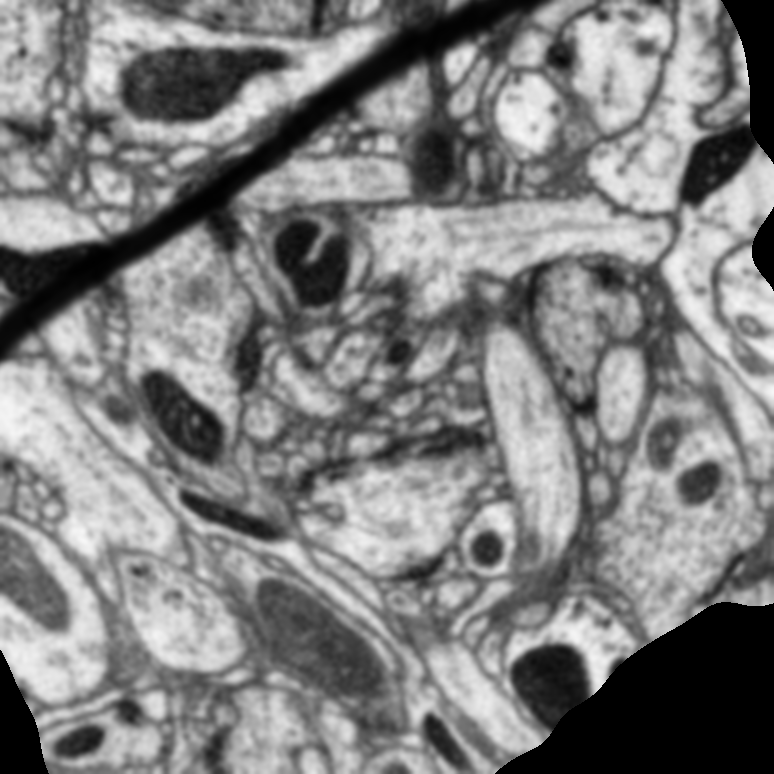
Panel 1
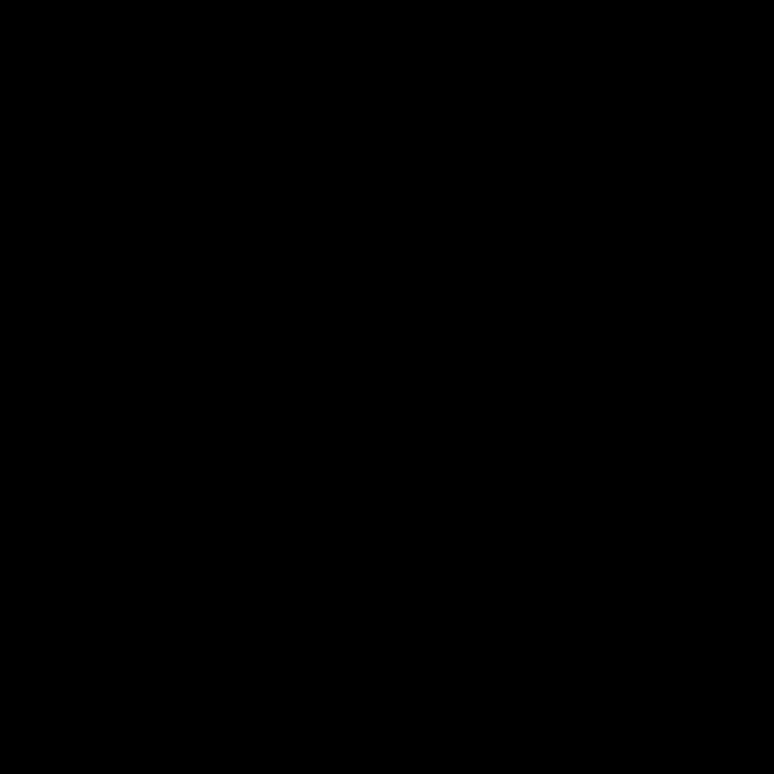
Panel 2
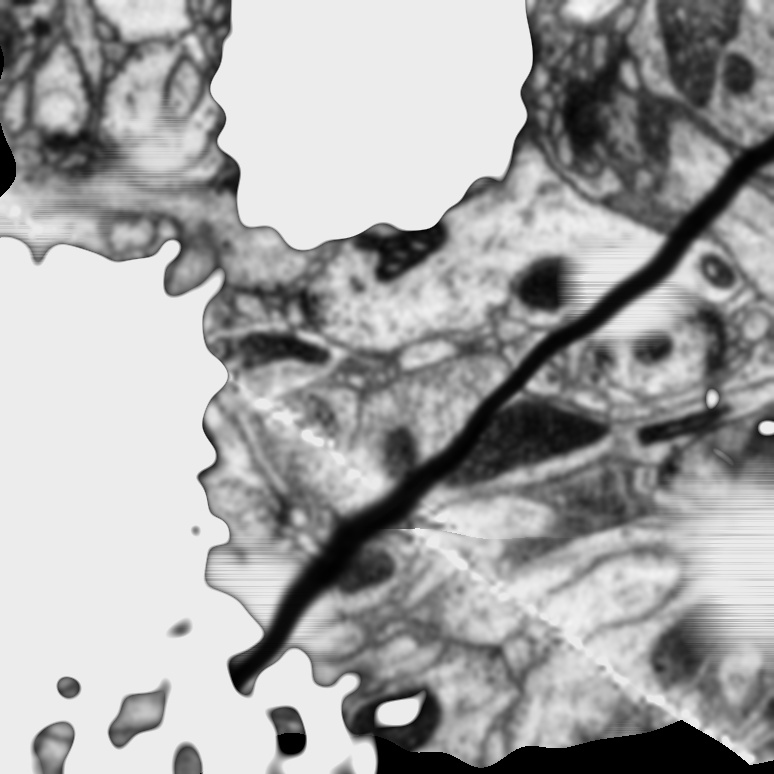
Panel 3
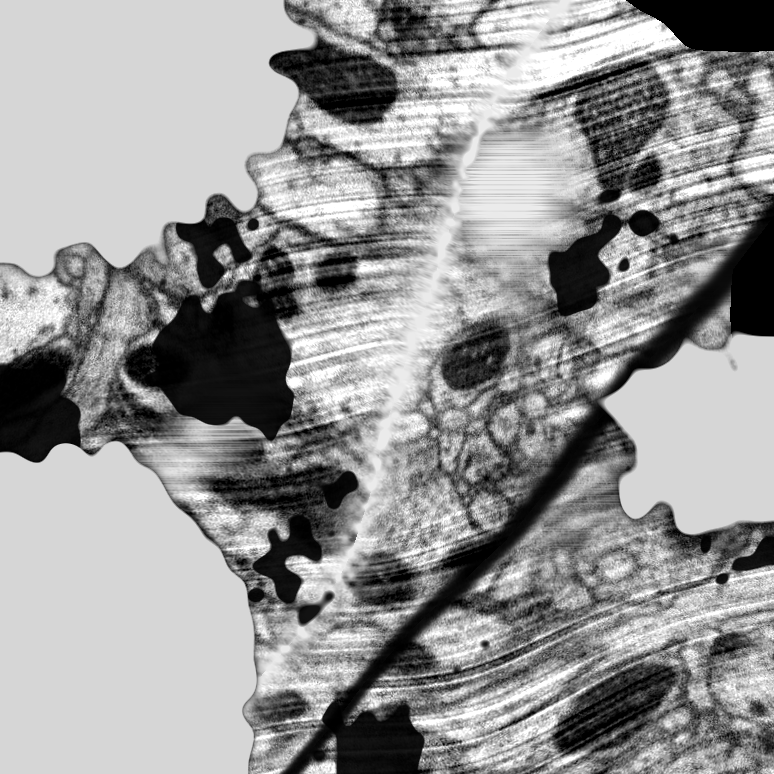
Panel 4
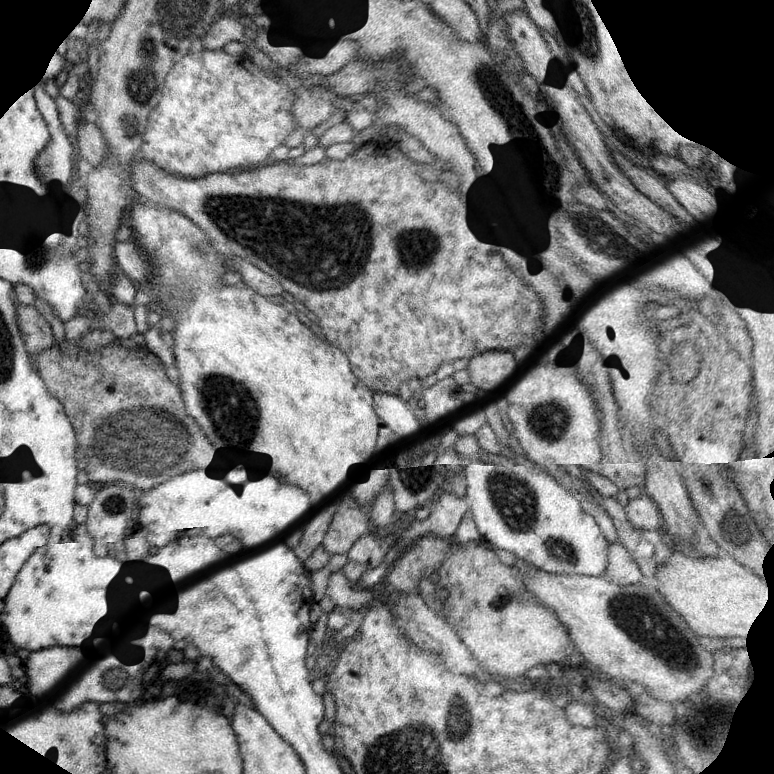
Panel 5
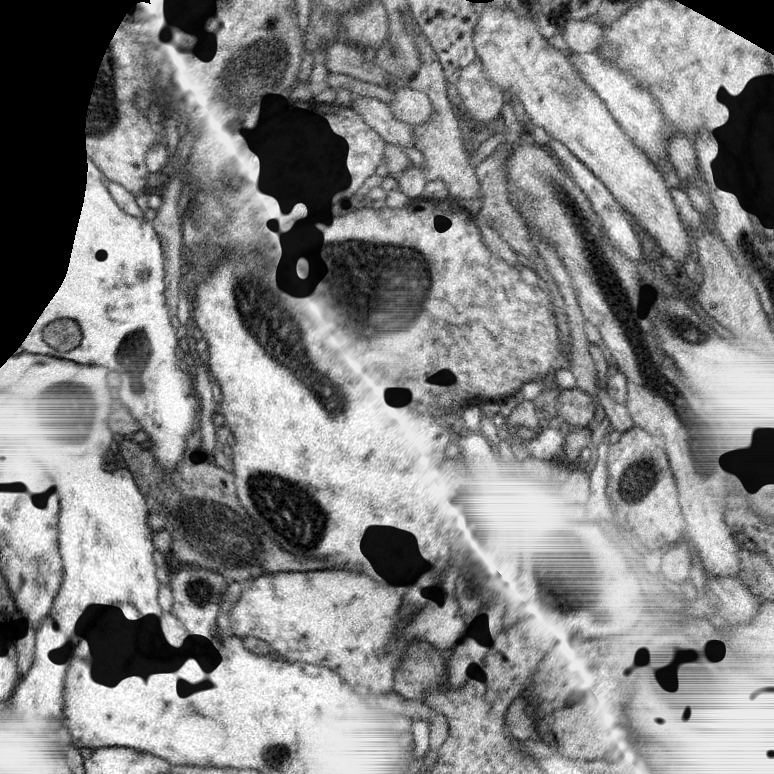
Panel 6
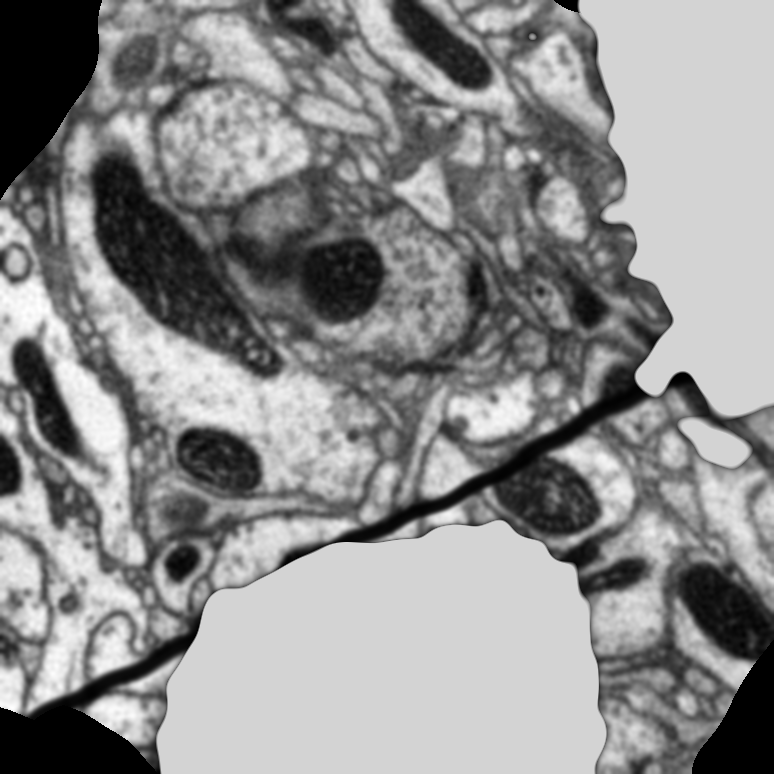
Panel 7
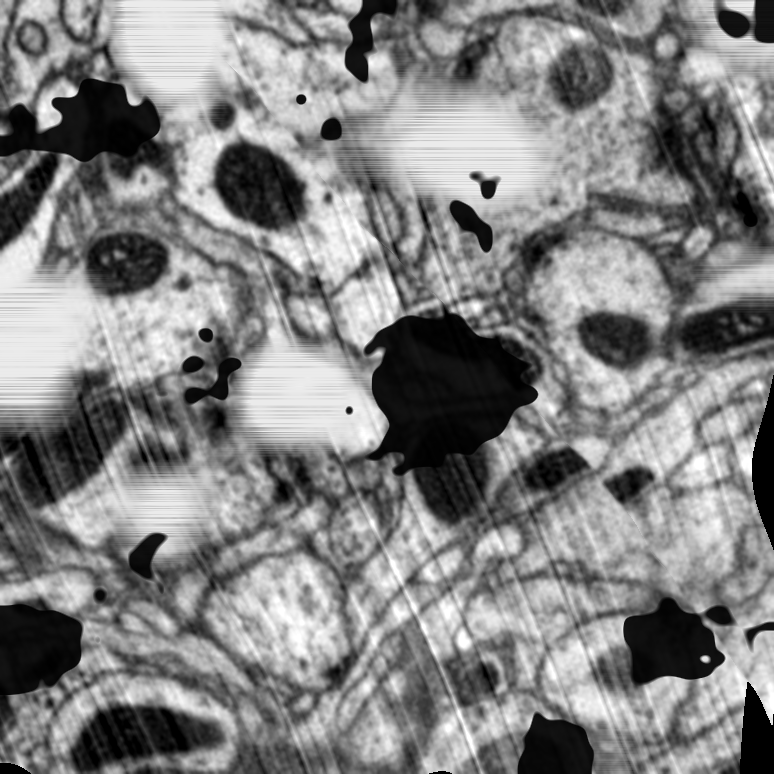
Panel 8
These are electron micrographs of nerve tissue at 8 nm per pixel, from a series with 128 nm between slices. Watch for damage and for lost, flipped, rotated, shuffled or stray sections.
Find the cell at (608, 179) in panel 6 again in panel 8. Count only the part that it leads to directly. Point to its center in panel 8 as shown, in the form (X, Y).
(142, 720)

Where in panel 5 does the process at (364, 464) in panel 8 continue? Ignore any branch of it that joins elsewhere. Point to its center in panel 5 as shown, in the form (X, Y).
(490, 369)

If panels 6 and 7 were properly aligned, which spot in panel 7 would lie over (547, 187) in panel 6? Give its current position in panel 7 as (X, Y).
(464, 157)

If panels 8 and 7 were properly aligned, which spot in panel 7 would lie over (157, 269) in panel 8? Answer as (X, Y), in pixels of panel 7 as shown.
(246, 461)

